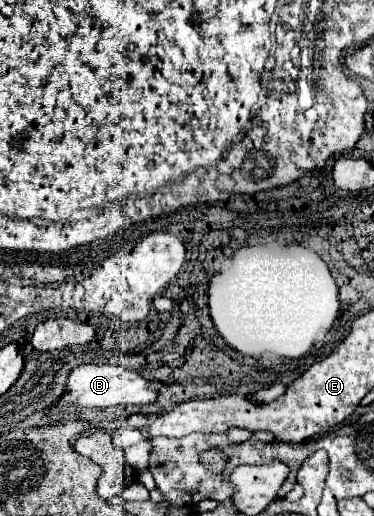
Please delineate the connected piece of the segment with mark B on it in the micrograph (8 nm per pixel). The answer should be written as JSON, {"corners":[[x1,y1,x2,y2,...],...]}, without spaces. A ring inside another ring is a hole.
{"corners":[[80,365,70,371,66,381,66,391,78,395,76,405,96,407,96,409,106,409,116,405,144,405,156,399,156,389,150,387,150,383,142,375,118,365]]}

